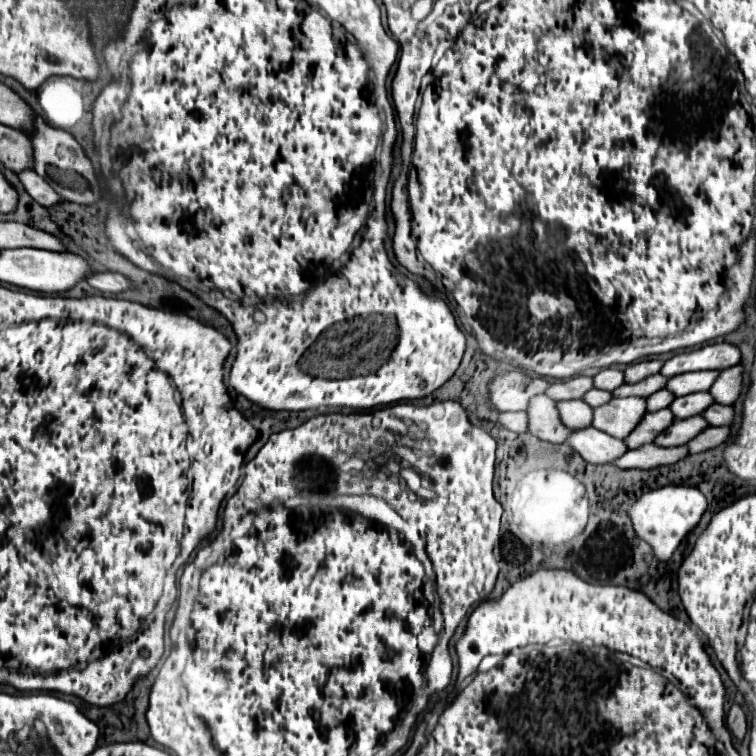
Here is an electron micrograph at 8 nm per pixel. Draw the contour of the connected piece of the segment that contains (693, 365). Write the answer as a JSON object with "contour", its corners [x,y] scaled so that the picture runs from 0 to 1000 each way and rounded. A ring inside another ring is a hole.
{"contour":[[[937,455],[913,466],[899,466],[878,479],[873,495],[886,500],[918,489],[955,489],[979,479],[979,463],[968,455]]]}

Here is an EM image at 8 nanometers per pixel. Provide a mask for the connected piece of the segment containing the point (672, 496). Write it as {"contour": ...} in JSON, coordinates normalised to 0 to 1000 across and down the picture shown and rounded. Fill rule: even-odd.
{"contour":[[[878,643],[860,648],[841,659],[836,667],[831,667],[831,685],[836,690],[836,698],[847,714],[857,717],[865,728],[865,735],[873,743],[886,741],[897,720],[910,709],[910,704],[926,690],[931,675],[934,675],[934,659],[923,646],[915,643]]]}

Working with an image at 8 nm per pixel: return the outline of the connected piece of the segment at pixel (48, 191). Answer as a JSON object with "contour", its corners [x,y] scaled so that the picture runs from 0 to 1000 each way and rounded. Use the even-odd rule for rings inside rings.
{"contour":[[[32,225],[32,228],[24,230],[24,235],[26,235],[32,251],[34,251],[50,270],[56,270],[56,272],[69,272],[69,270],[74,270],[74,265],[77,265],[77,267],[82,265],[82,262],[69,251],[69,246],[66,246],[58,235],[53,235],[45,225]]]}

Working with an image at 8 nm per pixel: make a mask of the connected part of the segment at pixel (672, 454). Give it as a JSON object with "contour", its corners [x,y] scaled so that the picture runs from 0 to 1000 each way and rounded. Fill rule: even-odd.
{"contour":[[[852,587],[852,593],[839,593],[825,598],[825,603],[820,603],[817,608],[812,608],[812,614],[817,619],[868,619],[868,616],[886,616],[894,614],[899,606],[910,603],[910,595],[905,590],[897,593],[873,593],[868,587]]]}

